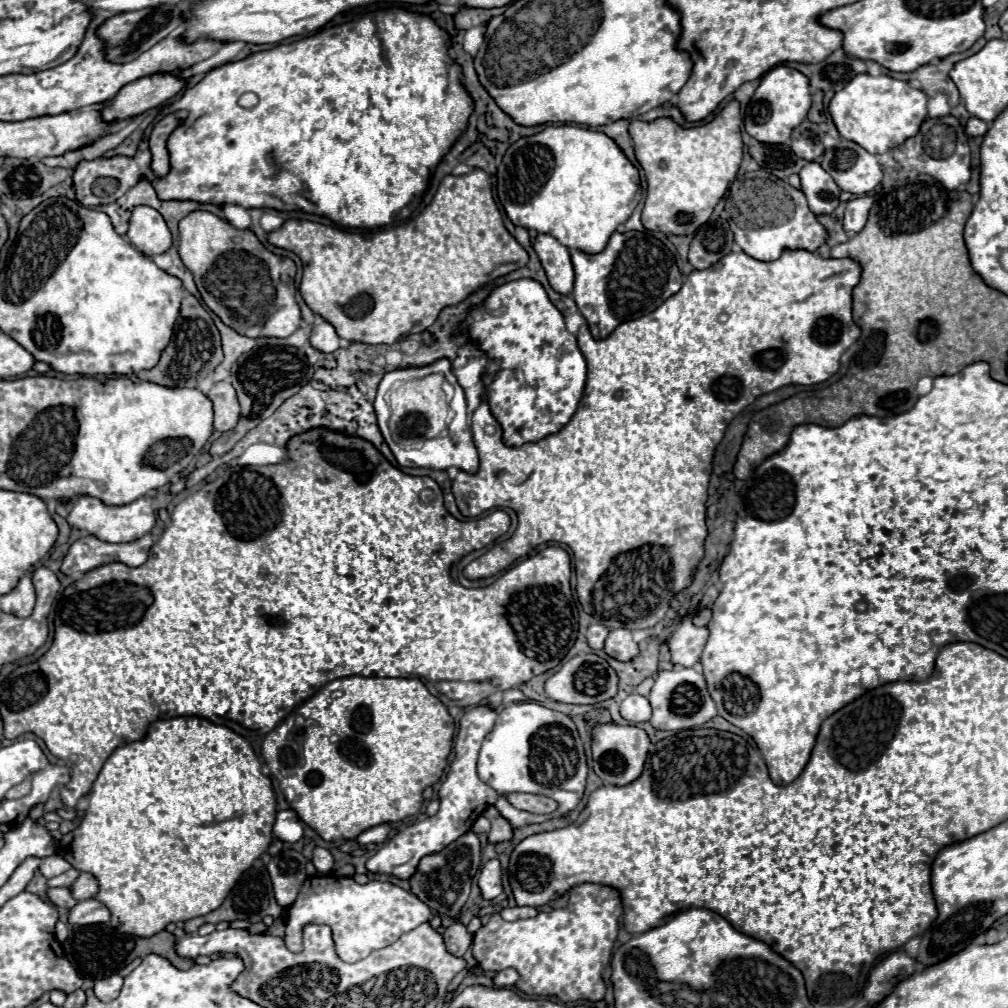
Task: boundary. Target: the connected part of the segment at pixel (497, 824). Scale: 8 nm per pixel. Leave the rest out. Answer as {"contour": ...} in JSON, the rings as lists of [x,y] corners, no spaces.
{"contour":[[[488,807],[484,811],[484,817],[492,823],[492,829],[488,833],[490,843],[500,843],[500,841],[510,841],[512,839],[512,825],[508,819],[504,819],[496,807]]]}

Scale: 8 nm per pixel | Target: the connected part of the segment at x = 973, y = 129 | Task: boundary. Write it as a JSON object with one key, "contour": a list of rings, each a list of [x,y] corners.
{"contour":[[[976,117],[968,119],[968,123],[966,123],[968,135],[984,135],[986,131],[988,131],[988,123],[984,123],[982,119],[976,119]]]}

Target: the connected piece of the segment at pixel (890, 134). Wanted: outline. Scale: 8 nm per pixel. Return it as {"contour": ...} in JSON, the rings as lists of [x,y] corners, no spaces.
{"contour":[[[860,73],[832,97],[828,111],[844,139],[858,143],[868,153],[886,153],[916,135],[920,123],[926,119],[926,103],[928,95],[922,89],[910,87],[906,81],[890,75],[872,77]]]}

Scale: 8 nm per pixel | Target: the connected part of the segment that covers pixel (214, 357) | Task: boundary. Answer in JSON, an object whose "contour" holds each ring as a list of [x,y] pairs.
{"contour":[[[188,295],[182,301],[180,317],[174,325],[174,337],[164,349],[160,361],[156,367],[148,371],[140,371],[140,381],[152,381],[166,387],[198,387],[198,383],[216,369],[218,363],[222,363],[222,347],[220,347],[220,333],[214,325],[214,319],[206,307],[200,305],[200,301],[194,295]]]}

